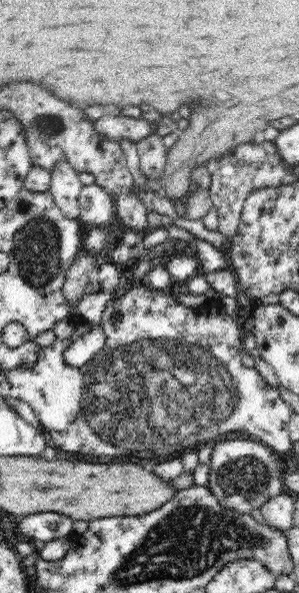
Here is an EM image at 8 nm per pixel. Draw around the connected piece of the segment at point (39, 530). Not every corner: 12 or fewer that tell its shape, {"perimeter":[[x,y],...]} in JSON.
{"perimeter":[[54,512],[22,516],[18,533],[48,543],[73,535],[73,519]]}

